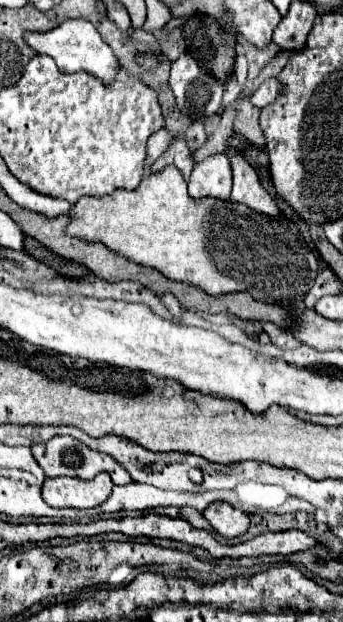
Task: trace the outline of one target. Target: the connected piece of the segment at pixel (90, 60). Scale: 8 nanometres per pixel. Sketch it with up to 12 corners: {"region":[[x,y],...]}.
{"region":[[86,20],[26,32],[36,54],[62,72],[84,70],[110,84],[120,68]]}

